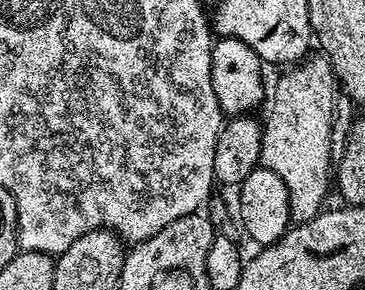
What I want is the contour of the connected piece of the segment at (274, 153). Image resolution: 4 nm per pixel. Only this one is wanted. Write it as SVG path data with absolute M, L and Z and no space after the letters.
M309 55L281 73L284 74L276 86L270 89L272 114L262 121L259 164L286 183L292 221L299 223L314 219L325 204L328 189L330 193L330 174L334 169L330 153L331 113L338 82L331 61L323 55Z

